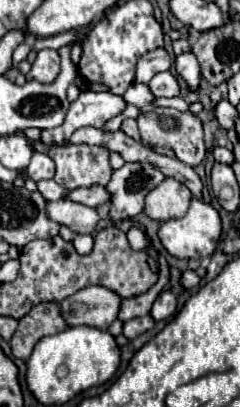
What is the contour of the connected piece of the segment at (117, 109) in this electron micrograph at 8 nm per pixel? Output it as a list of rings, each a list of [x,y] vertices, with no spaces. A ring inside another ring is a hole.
[[[83,90],[75,102],[71,102],[65,122],[53,130],[43,130],[39,142],[43,144],[63,144],[71,138],[71,134],[83,126],[101,128],[107,120],[115,118],[125,110],[125,102],[121,96],[111,92],[91,92]]]

